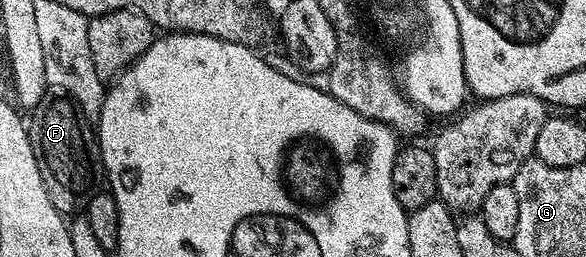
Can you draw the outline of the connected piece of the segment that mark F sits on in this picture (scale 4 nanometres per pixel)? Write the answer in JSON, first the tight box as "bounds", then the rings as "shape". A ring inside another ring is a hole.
{"bounds":[28,94,104,214],"shape":[[[65,94],[52,96],[33,109],[31,116],[34,117],[28,120],[30,141],[40,166],[42,185],[48,190],[48,198],[52,198],[52,206],[63,214],[78,214],[100,191],[98,183],[104,180],[102,153],[98,151],[98,138],[91,121],[79,112],[77,104]]]}

